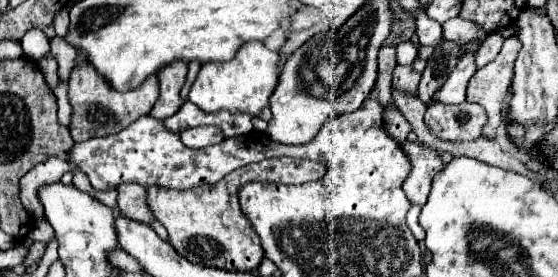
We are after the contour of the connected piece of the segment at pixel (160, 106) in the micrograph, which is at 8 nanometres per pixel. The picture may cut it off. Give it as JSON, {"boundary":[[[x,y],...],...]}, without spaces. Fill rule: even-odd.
{"boundary":[[[178,60],[178,64],[168,64],[166,68],[162,68],[162,72],[158,72],[160,98],[156,100],[154,110],[150,112],[152,118],[158,118],[158,120],[168,118],[176,114],[178,108],[184,104],[180,90],[184,86],[186,72],[188,72],[188,64],[182,64],[182,60]]]}

